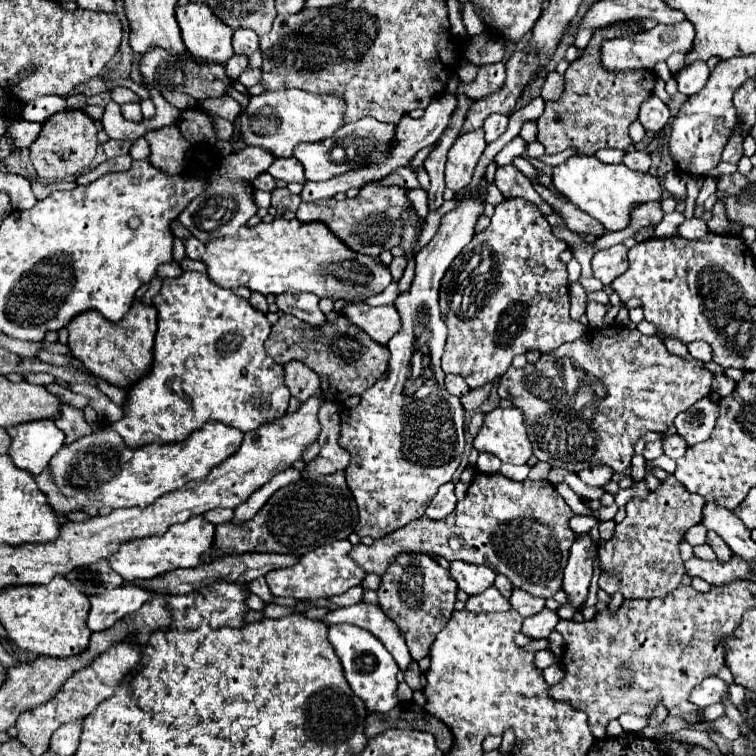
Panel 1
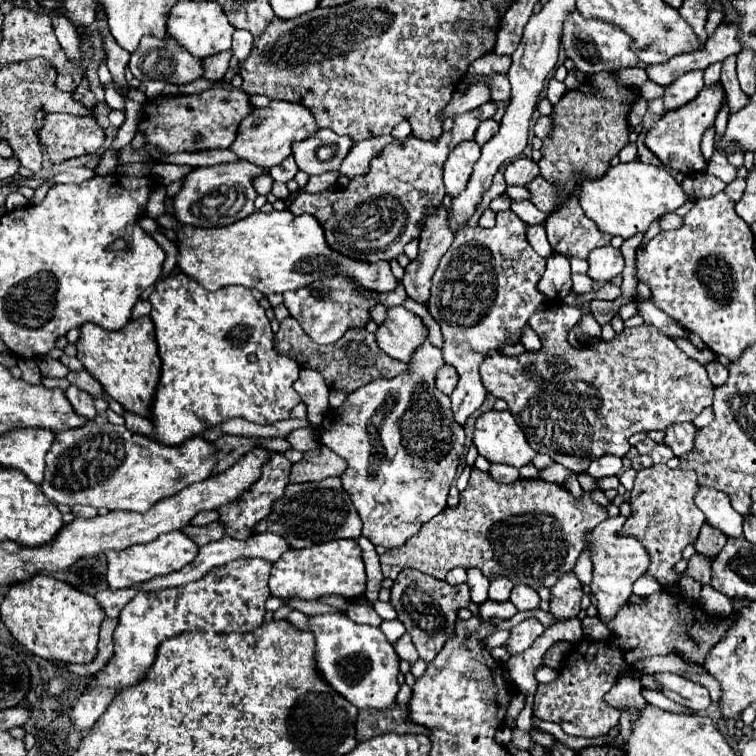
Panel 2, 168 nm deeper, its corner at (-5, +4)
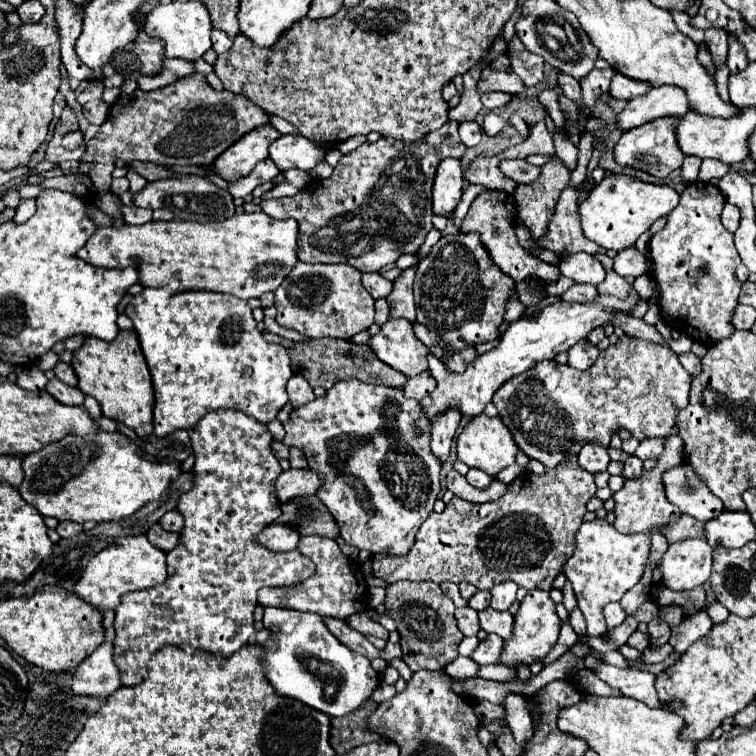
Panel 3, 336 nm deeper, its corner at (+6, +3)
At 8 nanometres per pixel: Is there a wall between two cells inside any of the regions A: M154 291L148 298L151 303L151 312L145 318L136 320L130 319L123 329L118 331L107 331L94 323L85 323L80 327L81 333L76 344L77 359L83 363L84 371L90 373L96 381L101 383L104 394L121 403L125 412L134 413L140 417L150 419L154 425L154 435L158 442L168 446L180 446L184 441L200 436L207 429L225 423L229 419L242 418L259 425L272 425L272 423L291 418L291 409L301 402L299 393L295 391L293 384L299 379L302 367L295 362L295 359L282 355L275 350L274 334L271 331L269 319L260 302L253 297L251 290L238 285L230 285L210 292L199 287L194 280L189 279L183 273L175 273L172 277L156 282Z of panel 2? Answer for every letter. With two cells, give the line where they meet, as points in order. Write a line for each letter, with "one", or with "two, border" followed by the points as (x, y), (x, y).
A: two, border (147, 316), (152, 322), (157, 354), (161, 364), (154, 398), (150, 406), (152, 419)

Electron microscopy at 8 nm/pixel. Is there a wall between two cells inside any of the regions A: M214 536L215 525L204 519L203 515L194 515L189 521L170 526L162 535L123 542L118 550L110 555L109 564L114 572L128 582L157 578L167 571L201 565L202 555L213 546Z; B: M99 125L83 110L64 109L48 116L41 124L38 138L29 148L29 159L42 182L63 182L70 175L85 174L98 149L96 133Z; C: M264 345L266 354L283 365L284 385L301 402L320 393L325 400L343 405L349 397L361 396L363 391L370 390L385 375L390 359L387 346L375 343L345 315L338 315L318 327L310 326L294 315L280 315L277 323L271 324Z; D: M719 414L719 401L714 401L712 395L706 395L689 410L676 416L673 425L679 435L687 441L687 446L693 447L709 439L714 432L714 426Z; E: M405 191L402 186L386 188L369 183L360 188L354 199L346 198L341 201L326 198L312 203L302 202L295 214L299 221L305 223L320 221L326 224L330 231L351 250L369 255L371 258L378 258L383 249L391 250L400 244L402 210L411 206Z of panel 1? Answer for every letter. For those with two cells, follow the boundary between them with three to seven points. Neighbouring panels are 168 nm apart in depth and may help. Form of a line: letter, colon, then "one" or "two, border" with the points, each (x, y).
A: one
B: one
C: two, border (283, 366), (292, 359), (303, 361), (317, 375), (320, 381), (320, 392)
D: one
E: one

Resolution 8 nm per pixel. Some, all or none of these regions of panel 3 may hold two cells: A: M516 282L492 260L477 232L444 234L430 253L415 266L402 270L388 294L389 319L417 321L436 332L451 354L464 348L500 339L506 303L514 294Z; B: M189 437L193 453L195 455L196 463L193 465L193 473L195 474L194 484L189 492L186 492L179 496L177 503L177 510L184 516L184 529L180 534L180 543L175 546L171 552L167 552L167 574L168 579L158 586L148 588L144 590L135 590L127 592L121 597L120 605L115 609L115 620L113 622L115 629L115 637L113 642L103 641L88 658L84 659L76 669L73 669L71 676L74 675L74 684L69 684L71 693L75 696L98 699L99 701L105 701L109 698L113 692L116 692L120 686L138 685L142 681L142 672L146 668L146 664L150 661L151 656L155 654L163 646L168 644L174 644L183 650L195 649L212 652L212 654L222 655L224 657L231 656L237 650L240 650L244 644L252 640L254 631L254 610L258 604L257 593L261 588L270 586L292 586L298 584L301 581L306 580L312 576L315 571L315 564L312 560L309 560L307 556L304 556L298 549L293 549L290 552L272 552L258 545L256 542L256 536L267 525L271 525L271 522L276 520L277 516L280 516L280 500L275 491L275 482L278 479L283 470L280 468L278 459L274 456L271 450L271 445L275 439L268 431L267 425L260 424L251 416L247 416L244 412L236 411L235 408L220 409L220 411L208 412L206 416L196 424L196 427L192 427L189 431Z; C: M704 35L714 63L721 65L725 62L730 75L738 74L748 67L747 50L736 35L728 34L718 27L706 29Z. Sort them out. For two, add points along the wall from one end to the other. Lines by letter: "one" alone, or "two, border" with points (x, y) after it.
A: two, border (418, 262), (412, 283), (416, 320)
B: two, border (113, 642), (112, 658), (123, 684)
C: two, border (728, 34), (727, 48), (725, 62)

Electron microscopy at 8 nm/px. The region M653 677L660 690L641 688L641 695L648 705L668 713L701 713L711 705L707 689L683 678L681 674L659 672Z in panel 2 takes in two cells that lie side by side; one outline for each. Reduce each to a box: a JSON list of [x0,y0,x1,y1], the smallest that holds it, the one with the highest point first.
[[653,672,712,713],[641,688,689,713]]

